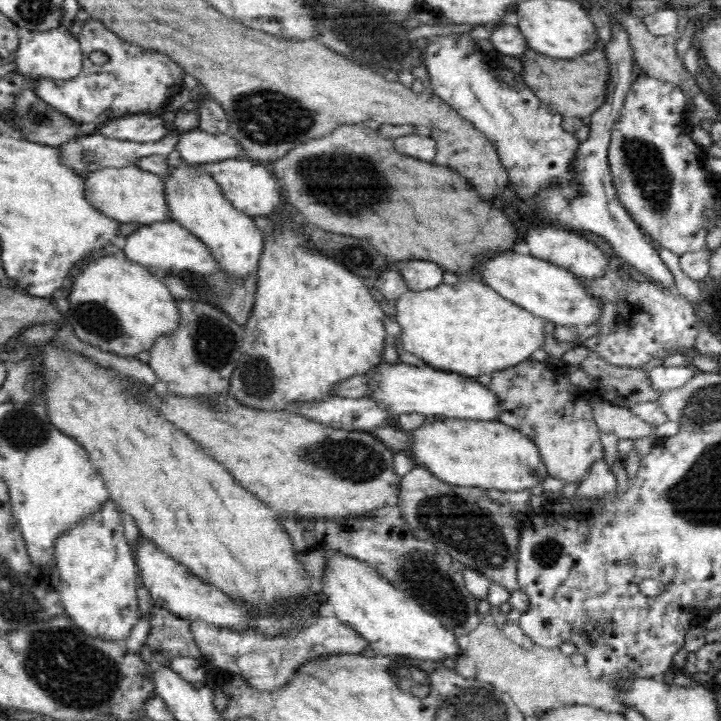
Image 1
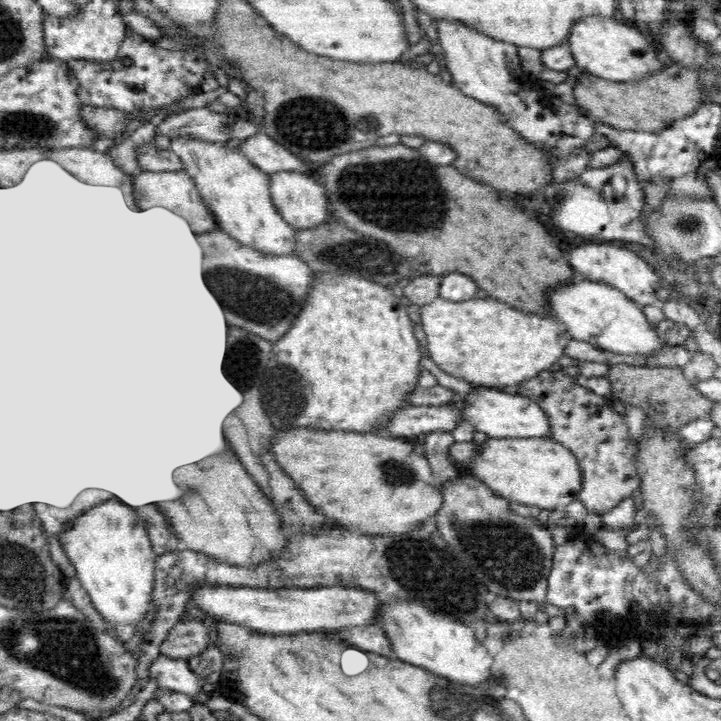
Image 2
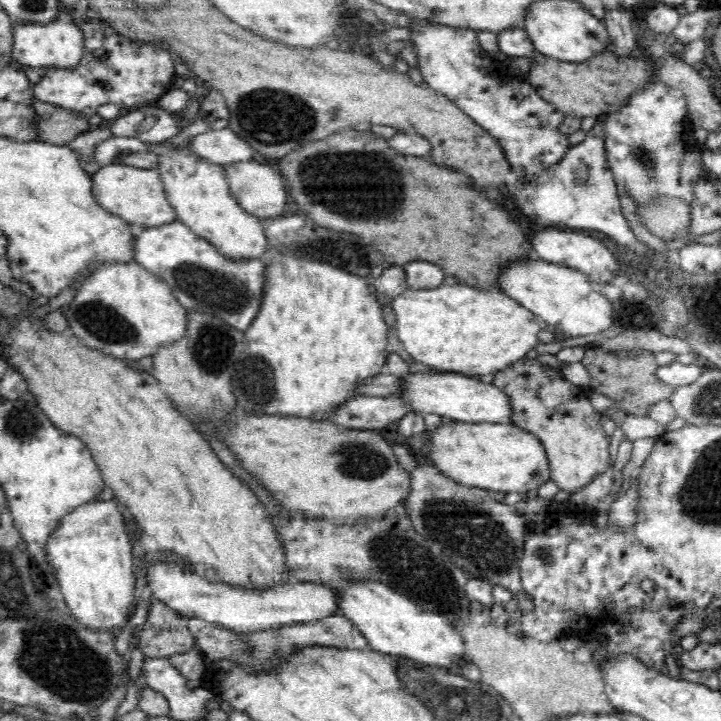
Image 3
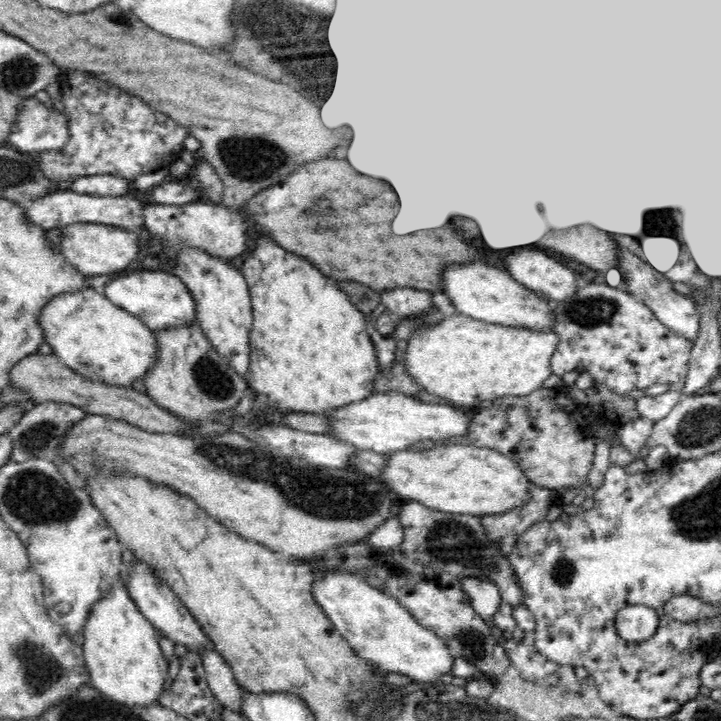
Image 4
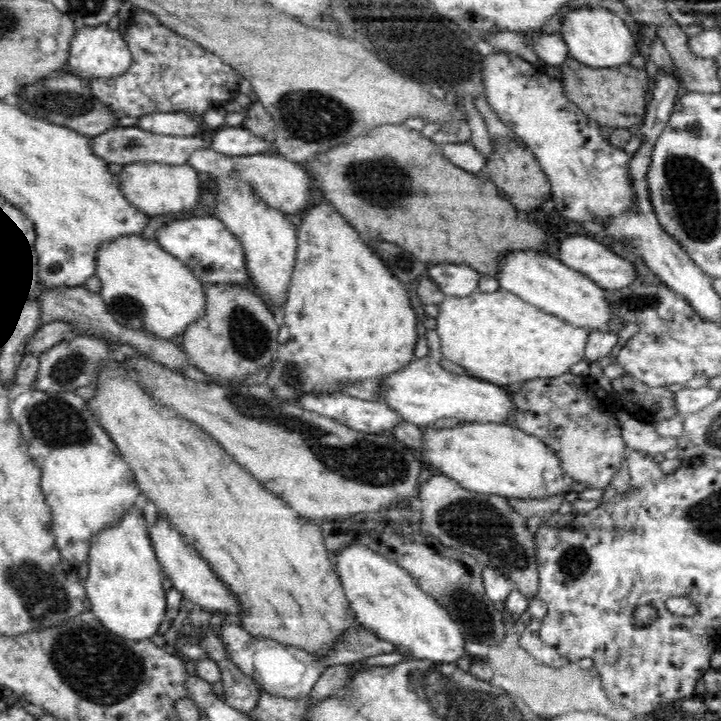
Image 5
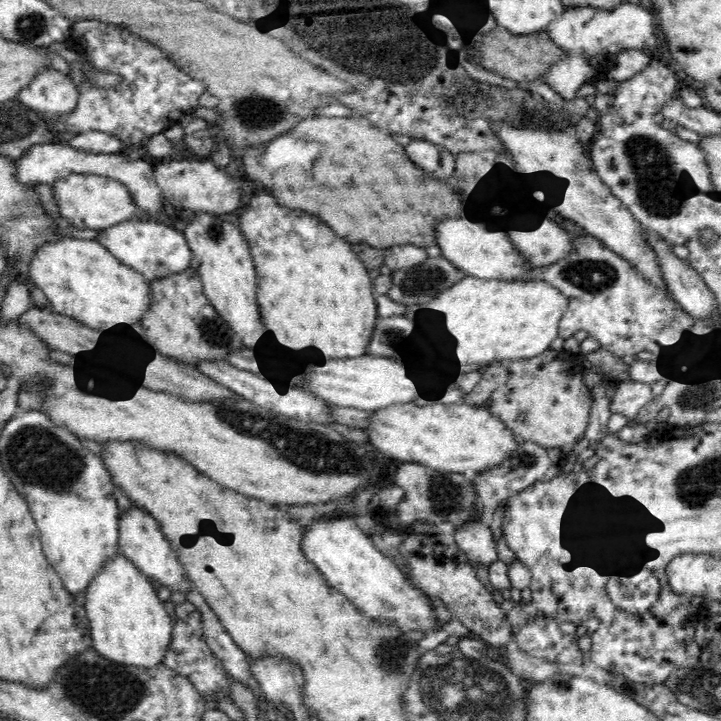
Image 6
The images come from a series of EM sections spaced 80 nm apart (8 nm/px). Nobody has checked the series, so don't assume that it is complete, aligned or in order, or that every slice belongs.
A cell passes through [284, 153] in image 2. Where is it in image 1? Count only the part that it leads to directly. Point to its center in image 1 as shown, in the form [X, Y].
[197, 147]

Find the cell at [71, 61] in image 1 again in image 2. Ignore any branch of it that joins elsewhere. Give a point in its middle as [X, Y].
[97, 33]

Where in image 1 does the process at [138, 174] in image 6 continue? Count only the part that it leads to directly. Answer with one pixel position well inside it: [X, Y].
[87, 153]

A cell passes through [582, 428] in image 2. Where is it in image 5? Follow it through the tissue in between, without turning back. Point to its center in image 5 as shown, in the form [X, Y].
[572, 414]

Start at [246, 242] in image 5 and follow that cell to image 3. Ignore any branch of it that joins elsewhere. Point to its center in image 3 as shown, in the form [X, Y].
[200, 191]

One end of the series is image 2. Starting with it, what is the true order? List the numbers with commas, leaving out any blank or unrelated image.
2, 3, 1, 5, 4, 6

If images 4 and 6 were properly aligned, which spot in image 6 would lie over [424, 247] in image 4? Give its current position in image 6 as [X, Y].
[429, 206]

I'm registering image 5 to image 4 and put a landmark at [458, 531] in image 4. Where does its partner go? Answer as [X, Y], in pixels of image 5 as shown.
[475, 508]

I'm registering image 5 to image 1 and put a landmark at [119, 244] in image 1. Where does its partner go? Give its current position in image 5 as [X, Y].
[159, 236]

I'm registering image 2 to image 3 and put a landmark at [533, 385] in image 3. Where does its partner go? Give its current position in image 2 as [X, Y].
[562, 399]

